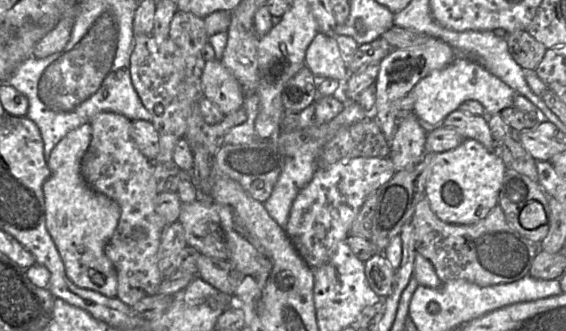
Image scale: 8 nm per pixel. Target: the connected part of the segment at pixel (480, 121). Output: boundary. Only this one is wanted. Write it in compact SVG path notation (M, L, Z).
M458 108L446 116L441 125L453 128L464 138L475 139L487 149L495 151L495 142L492 138L487 118L487 116L469 114Z

